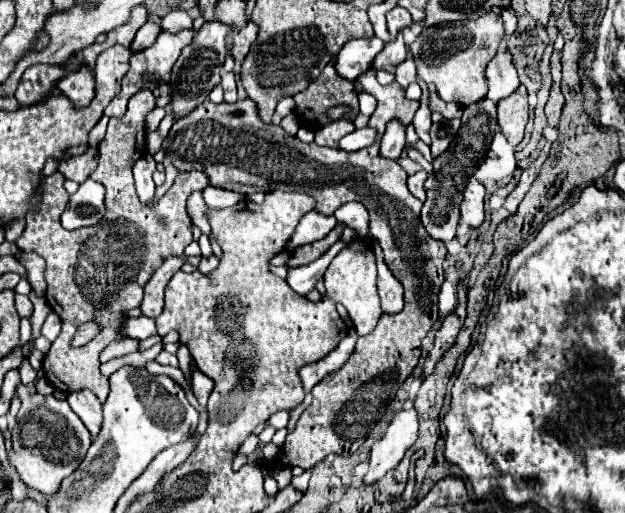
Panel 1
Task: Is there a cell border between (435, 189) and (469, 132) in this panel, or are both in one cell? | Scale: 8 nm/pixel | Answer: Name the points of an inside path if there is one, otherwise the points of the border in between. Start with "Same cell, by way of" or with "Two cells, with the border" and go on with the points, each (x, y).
Same cell, by way of (457, 165)

